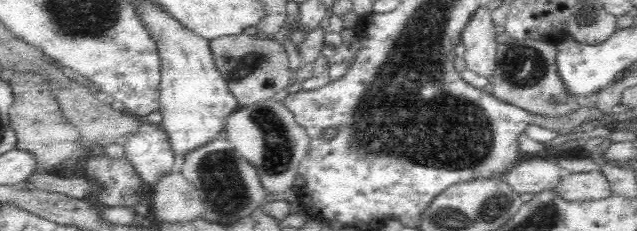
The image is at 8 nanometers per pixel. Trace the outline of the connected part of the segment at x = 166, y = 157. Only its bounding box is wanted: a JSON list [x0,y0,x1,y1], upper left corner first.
[124,125,178,188]

